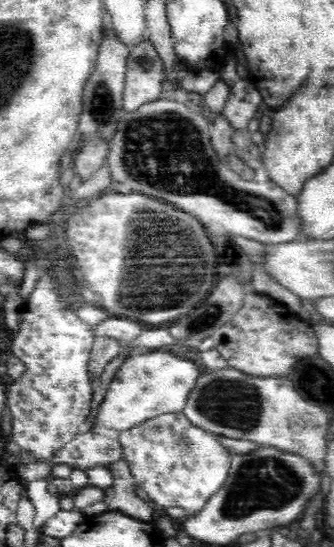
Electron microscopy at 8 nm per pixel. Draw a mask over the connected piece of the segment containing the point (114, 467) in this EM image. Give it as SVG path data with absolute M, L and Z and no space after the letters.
M124 460L112 462L106 465L105 469L112 478L110 487L105 489L108 512L144 522L150 522L156 515L162 513L154 504L146 504L138 498L136 483L132 480L131 471Z

